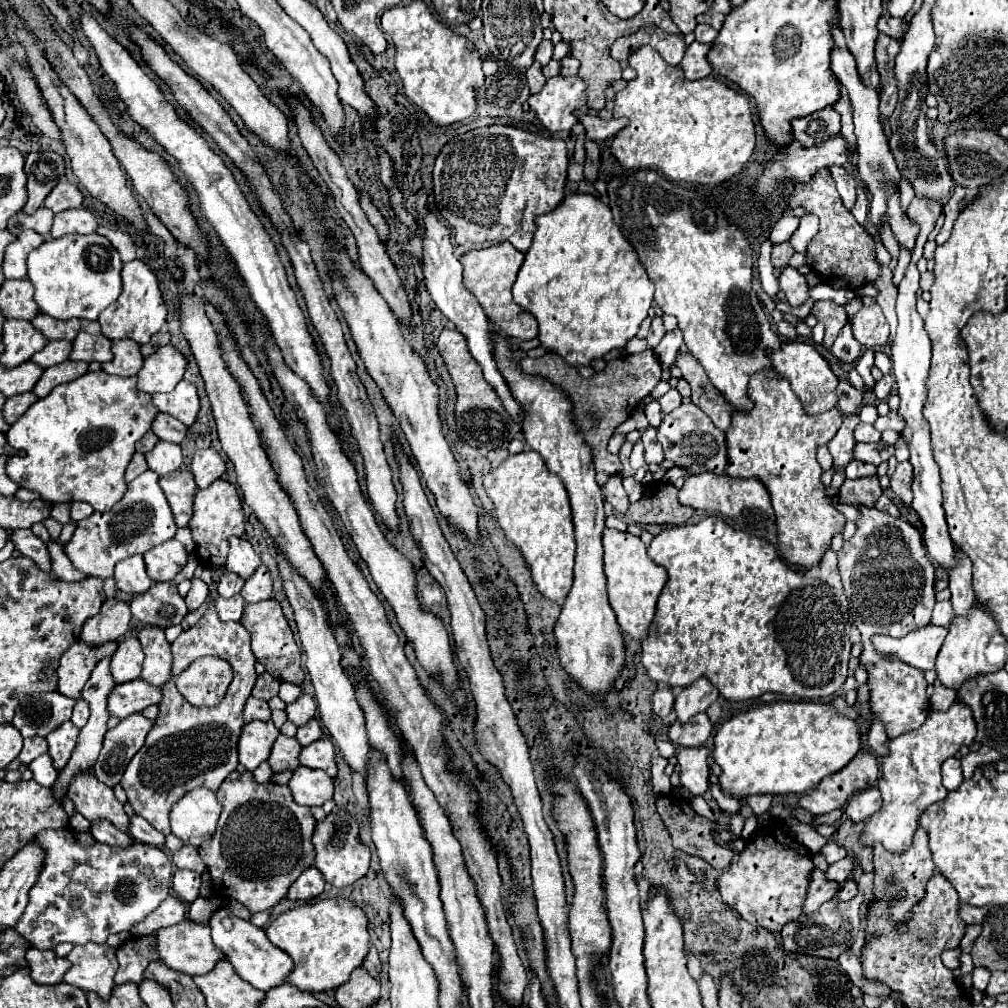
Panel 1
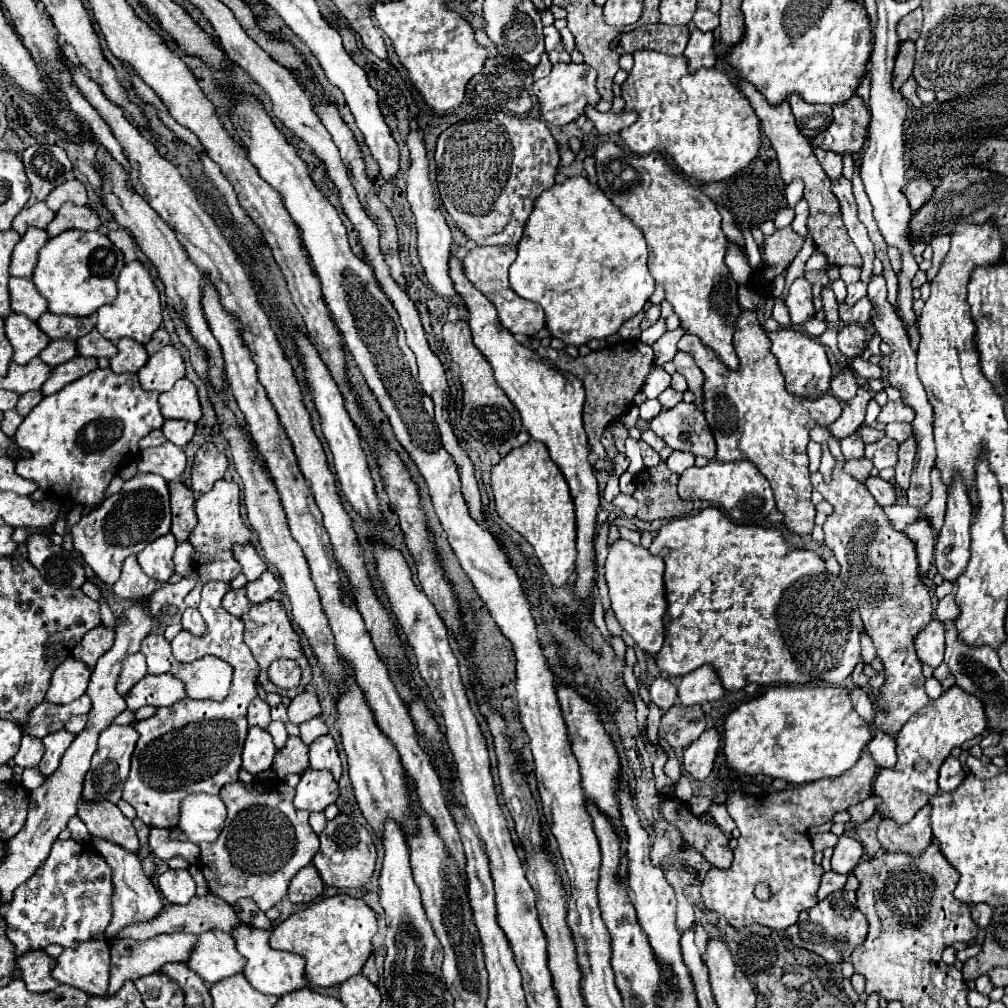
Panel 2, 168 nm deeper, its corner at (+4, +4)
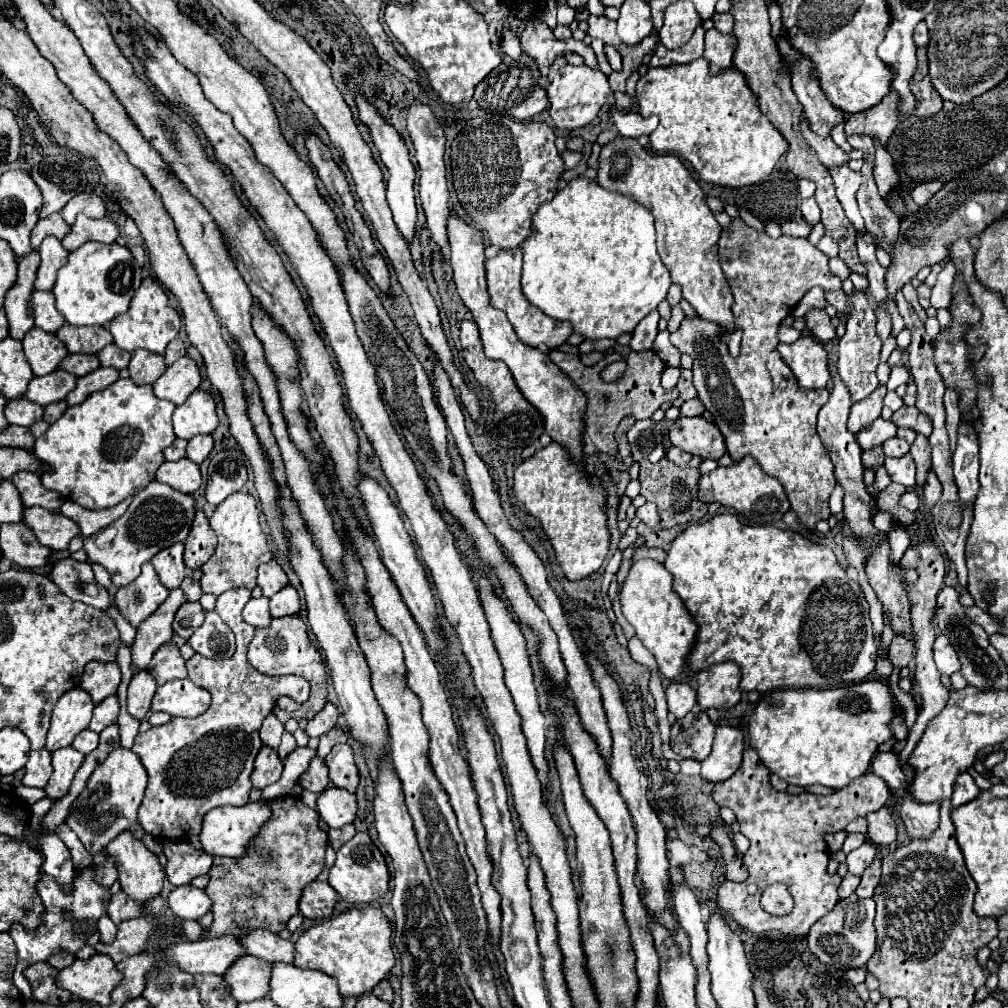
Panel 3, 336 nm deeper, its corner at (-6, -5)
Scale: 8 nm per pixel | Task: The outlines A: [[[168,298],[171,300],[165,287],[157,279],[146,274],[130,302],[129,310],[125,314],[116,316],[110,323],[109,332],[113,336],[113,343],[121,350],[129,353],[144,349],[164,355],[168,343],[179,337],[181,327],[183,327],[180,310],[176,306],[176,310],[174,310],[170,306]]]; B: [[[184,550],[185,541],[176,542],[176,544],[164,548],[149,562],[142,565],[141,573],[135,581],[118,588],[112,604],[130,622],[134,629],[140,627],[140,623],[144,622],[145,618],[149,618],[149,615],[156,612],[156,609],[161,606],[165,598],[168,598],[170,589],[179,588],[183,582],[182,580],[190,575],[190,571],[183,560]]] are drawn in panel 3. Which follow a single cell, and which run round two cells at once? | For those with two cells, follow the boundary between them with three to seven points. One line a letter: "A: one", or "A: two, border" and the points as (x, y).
A: one
B: two, border (149, 561), (158, 578), (169, 589)

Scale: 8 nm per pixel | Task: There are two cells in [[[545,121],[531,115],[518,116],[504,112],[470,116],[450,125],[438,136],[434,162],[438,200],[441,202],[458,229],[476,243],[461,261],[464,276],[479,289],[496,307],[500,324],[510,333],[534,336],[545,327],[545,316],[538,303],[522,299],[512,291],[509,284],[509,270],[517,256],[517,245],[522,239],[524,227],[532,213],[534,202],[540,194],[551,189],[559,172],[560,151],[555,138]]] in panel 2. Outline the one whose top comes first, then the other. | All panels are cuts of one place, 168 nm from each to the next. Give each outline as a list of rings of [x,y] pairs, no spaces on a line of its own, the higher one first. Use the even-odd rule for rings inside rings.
[[[504,112],[482,114],[478,116],[470,116],[450,125],[448,129],[441,132],[438,136],[436,151],[434,153],[434,162],[436,164],[436,183],[438,186],[438,200],[441,202],[446,211],[450,213],[450,217],[454,219],[454,223],[458,225],[458,229],[478,246],[510,246],[517,247],[518,242],[522,239],[524,227],[528,222],[528,217],[532,213],[534,202],[540,197],[540,194],[547,189],[551,189],[556,184],[554,181],[557,172],[559,172],[560,151],[555,138],[550,133],[550,129],[546,126],[545,121],[541,118],[532,118],[531,115],[518,116],[507,114]]]
[[[478,246],[471,247],[468,254],[461,261],[464,276],[472,285],[479,289],[496,307],[497,317],[500,324],[510,333],[534,336],[545,327],[545,316],[542,306],[538,303],[522,299],[512,291],[509,284],[509,270],[517,256],[517,247],[510,246]]]

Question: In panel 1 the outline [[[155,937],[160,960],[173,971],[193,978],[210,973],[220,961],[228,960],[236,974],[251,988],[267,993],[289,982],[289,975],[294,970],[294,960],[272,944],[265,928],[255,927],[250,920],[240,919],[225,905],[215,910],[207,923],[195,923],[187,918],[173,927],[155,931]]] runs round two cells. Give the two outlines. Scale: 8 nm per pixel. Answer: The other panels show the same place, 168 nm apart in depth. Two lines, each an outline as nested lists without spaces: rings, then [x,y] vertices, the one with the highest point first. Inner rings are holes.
[[[225,905],[213,912],[209,924],[212,942],[224,952],[226,960],[234,967],[236,974],[247,981],[251,988],[267,993],[289,982],[289,975],[294,970],[294,960],[288,953],[272,944],[269,936],[266,936],[265,928],[255,927],[250,920],[240,919]]]
[[[187,918],[181,923],[173,925],[173,927],[155,931],[155,937],[157,937],[157,951],[160,960],[173,971],[190,975],[193,978],[210,973],[211,969],[216,967],[216,964],[226,960],[224,952],[212,942],[209,922],[195,923],[195,921]]]

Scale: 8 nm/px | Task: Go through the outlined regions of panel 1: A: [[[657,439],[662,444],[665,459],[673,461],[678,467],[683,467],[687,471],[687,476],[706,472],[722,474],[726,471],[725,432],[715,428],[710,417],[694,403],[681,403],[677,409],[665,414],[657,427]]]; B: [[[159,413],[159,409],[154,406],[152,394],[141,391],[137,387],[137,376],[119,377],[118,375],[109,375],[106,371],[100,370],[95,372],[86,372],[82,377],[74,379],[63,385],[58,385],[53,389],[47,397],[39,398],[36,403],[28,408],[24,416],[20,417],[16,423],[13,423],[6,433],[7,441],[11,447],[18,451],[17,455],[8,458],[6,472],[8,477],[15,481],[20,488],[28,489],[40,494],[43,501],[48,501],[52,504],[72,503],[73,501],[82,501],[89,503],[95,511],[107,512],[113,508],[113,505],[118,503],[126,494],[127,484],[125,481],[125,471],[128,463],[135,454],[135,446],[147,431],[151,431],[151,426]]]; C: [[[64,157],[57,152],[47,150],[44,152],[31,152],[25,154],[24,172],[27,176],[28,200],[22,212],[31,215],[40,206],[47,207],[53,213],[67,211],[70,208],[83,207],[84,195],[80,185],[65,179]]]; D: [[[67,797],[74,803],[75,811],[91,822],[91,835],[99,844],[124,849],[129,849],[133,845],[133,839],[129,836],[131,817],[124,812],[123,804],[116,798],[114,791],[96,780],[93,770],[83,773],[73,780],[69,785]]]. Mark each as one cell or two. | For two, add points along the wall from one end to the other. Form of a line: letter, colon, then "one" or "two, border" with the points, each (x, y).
A: one
B: one
C: two, border (64, 179), (45, 196), (43, 205)
D: two, border (91, 823), (104, 819), (121, 832), (128, 834)

